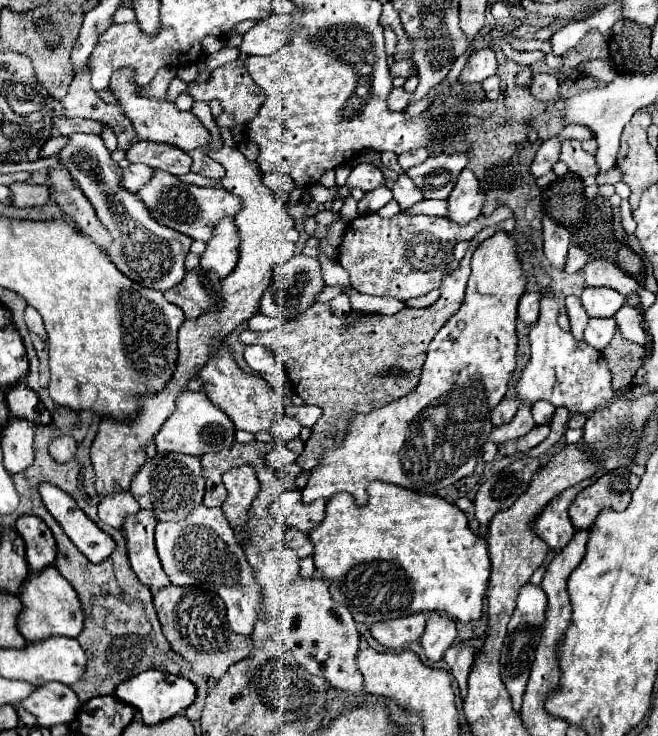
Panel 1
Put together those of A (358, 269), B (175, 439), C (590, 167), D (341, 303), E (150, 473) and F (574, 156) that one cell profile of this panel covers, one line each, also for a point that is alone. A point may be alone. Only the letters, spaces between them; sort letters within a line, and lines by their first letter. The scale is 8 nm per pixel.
A
B
C F
D
E

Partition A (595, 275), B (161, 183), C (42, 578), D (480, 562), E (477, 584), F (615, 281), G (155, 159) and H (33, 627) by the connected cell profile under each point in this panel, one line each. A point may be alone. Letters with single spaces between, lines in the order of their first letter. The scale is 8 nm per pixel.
A F
B
C H
D E
G

